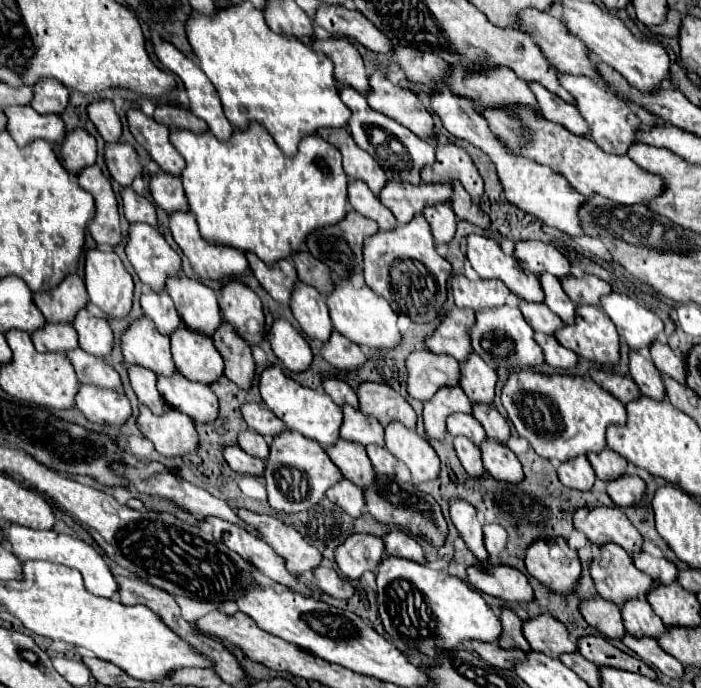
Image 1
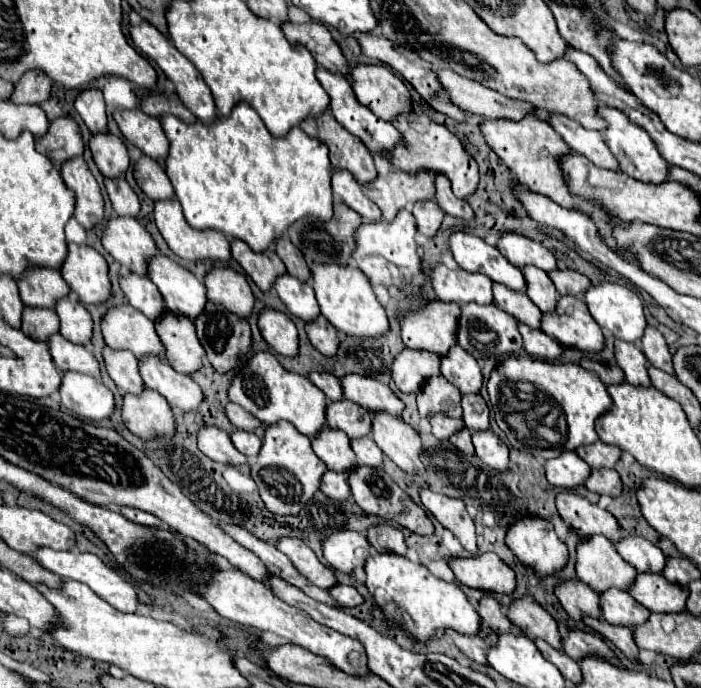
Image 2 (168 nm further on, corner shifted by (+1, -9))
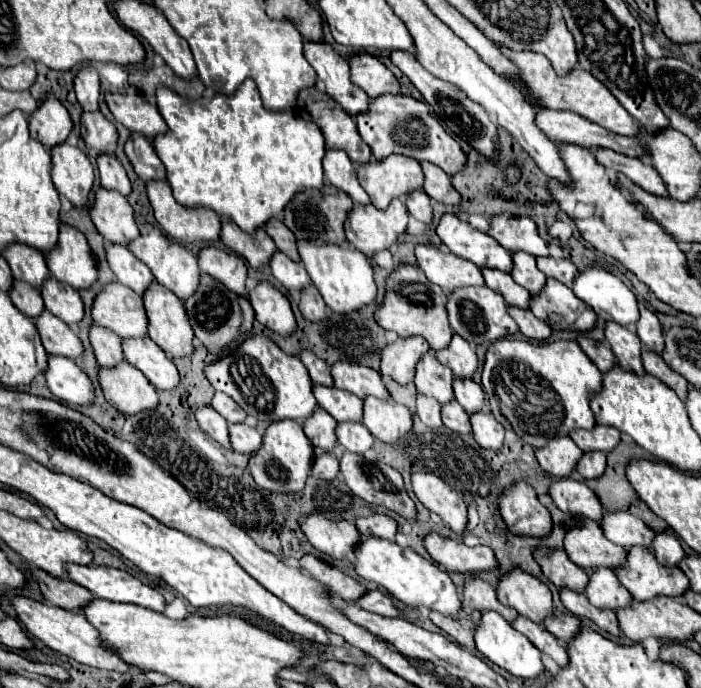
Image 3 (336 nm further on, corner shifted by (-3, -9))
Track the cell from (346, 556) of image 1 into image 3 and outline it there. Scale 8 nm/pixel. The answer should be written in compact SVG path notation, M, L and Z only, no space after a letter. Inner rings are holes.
M318 514L300 518L302 532L310 540L310 544L322 554L332 556L334 560L344 560L346 554L352 554L360 544L360 532L354 522L348 520L326 520Z

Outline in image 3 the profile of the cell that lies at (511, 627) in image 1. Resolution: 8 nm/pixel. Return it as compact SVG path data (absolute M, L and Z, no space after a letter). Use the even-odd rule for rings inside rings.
M480 578L466 582L462 604L464 604L464 614L466 616L472 616L474 612L486 612L486 610L498 612L508 622L514 622L516 616L518 616L516 610L510 610L510 608L502 606L496 598L494 588L488 582L480 580Z

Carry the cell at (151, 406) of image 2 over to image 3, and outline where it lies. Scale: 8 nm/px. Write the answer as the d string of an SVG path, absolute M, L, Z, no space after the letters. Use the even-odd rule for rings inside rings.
M128 362L116 366L114 370L100 368L100 384L106 400L126 416L158 408L156 388Z

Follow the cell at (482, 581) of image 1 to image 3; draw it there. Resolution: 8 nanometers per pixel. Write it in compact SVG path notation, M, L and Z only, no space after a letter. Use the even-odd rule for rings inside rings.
M428 534L424 538L424 544L426 544L426 550L428 554L432 556L432 560L440 566L444 566L446 572L460 572L460 574L474 574L476 570L478 572L488 572L488 570L496 570L498 568L498 560L494 556L494 552L488 548L488 546L466 546L466 544L458 544L454 540L448 540L448 538L442 538L438 534Z

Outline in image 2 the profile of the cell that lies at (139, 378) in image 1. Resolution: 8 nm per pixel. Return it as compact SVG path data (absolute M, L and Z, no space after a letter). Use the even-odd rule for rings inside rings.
M104 346L102 350L106 370L118 390L122 394L138 394L142 390L142 378L138 374L138 360L128 350L114 350L110 346Z

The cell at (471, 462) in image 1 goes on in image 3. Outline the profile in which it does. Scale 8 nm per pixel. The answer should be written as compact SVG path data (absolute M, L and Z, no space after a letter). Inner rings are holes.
M450 402L446 406L442 406L442 420L444 426L450 428L452 432L460 432L460 434L472 434L472 426L470 426L470 416L462 410L462 406L458 406L458 402Z

